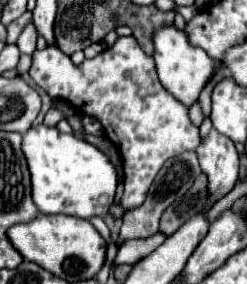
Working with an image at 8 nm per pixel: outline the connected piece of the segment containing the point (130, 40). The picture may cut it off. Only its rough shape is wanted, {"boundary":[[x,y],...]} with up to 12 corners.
{"boundary":[[121,36],[79,66],[33,52],[33,82],[97,118],[123,156],[121,206],[201,144],[153,58]]}

